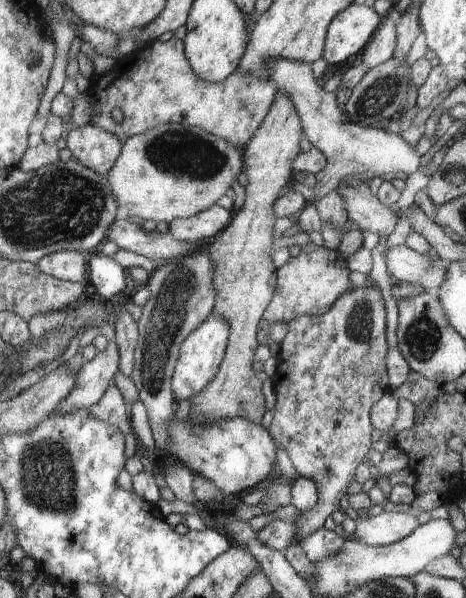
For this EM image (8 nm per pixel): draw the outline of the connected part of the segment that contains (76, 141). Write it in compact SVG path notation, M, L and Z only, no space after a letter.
M91 123L72 129L67 134L66 147L73 153L75 160L104 176L115 165L117 157L123 152L121 150L121 141L116 135Z

